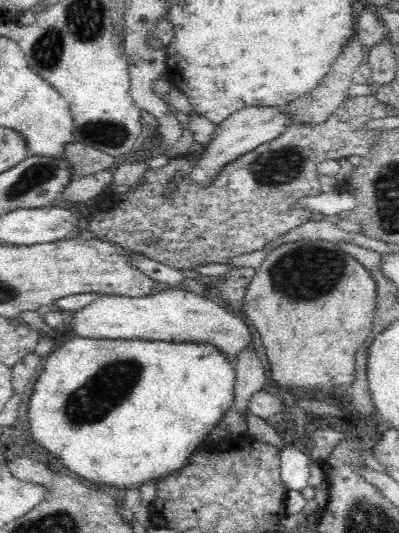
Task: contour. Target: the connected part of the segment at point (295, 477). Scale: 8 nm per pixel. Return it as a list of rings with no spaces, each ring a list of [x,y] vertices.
[[[293,447],[280,450],[280,474],[288,490],[301,491],[308,486],[311,474],[307,455],[308,452]]]

